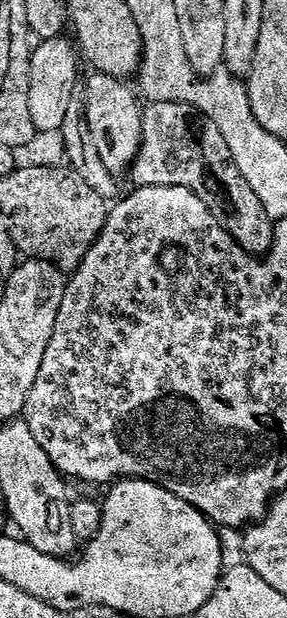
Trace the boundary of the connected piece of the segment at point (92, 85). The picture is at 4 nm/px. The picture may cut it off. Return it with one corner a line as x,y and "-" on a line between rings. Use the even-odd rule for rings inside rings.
94,72
89,82
84,82
83,92
86,99
87,120
91,125
92,138
95,139
99,156
107,170
121,175
125,169
132,170
133,161
141,149
143,135
142,102
138,94
128,89
126,82
119,77

